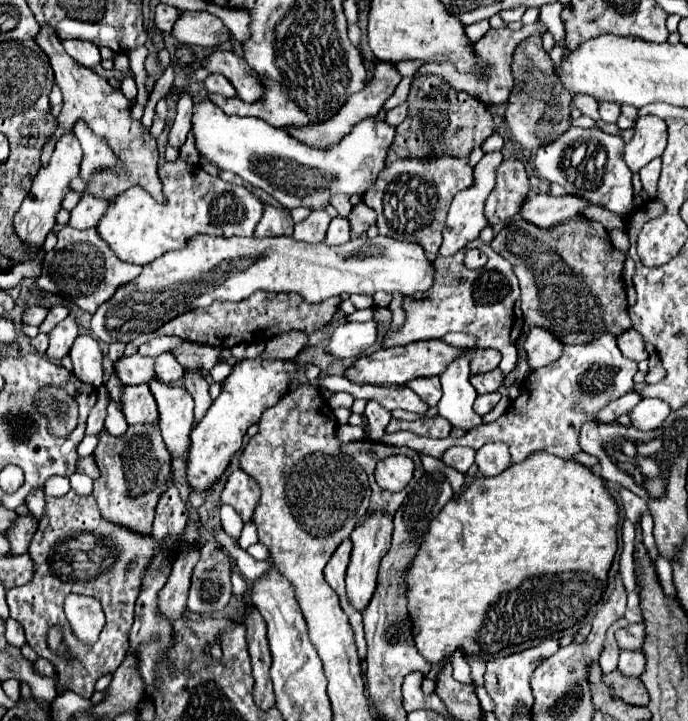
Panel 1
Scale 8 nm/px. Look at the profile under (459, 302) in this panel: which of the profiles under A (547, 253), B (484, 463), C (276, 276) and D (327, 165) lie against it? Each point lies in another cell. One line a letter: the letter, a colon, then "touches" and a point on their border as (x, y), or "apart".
A: touches (514, 275)
B: apart
C: touches (430, 288)
D: apart

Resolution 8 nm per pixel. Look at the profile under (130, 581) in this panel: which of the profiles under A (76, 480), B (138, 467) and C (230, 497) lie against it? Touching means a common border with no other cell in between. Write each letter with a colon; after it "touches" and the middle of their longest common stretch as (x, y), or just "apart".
A: touches (80, 495)
B: touches (113, 523)
C: apart

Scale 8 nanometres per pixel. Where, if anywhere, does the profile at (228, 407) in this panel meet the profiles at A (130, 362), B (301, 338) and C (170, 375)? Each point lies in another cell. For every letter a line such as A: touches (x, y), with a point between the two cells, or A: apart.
A: apart
B: touches (276, 357)
C: apart

